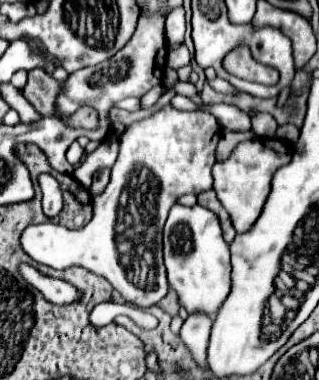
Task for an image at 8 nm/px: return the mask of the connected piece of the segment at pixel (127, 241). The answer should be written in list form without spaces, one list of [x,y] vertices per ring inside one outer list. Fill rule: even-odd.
[[[171,106],[161,108],[151,118],[135,122],[125,128],[119,138],[119,158],[111,170],[109,184],[101,194],[93,196],[93,218],[79,230],[69,230],[52,222],[33,224],[21,236],[23,250],[39,264],[55,270],[67,270],[71,266],[87,268],[103,276],[127,302],[139,306],[153,306],[165,298],[169,282],[165,278],[163,264],[163,224],[169,208],[185,194],[201,194],[213,188],[211,168],[215,162],[215,148],[219,142],[221,126],[212,114],[205,112],[179,112]]]

